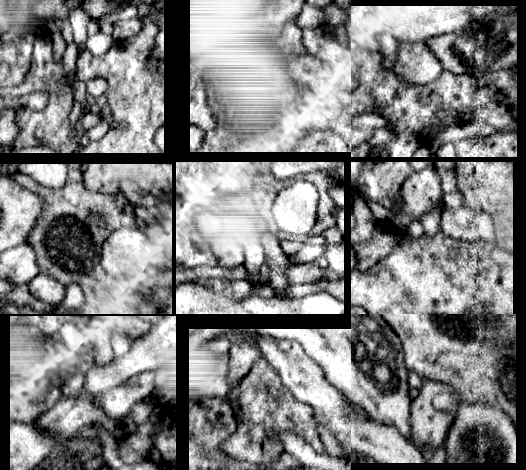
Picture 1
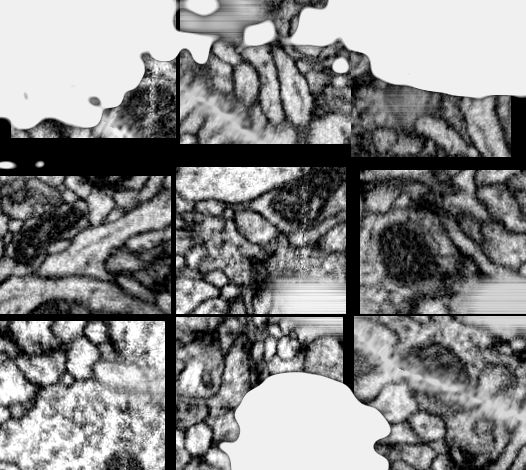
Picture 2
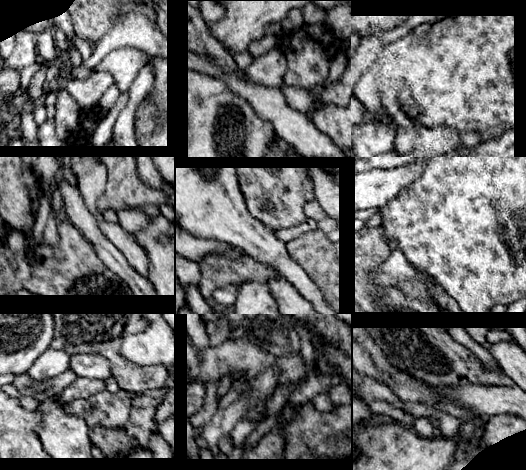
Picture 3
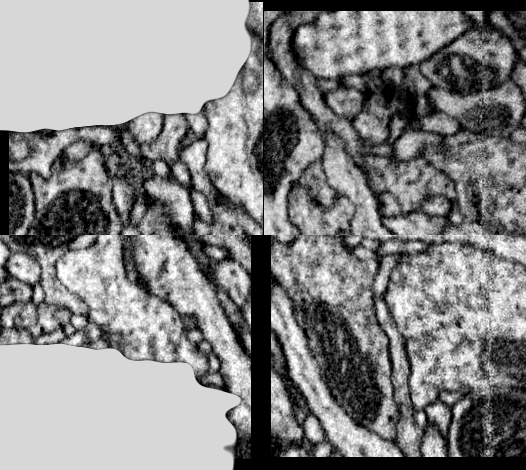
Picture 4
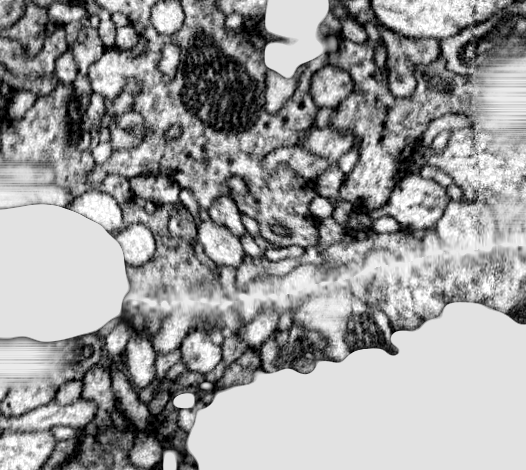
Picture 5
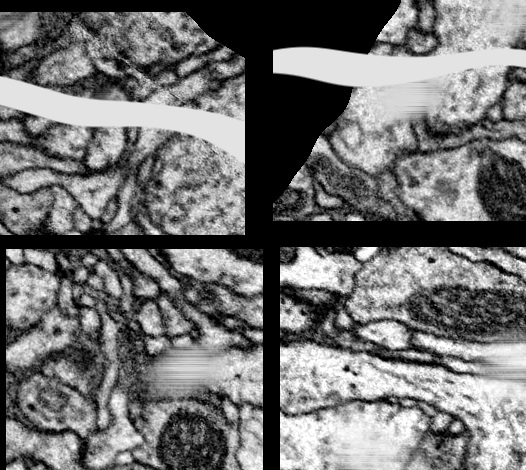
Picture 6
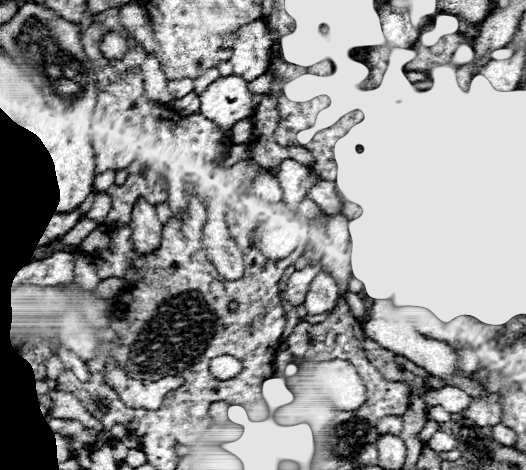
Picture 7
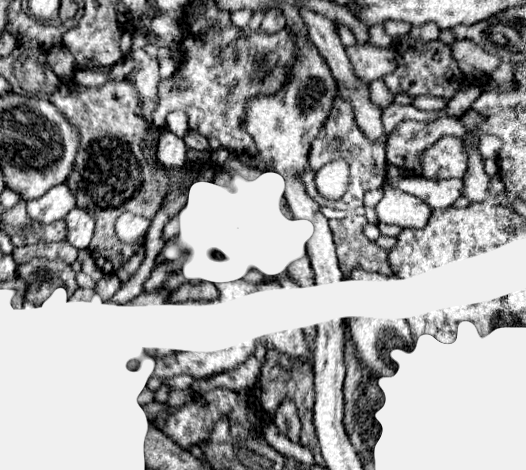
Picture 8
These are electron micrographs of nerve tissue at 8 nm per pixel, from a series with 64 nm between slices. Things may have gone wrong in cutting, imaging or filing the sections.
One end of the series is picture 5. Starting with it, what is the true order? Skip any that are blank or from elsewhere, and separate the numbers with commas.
5, 7, 1, 2, 8, 3, 4, 6

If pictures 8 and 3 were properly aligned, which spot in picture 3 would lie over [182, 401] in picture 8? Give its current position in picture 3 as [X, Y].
[258, 444]

